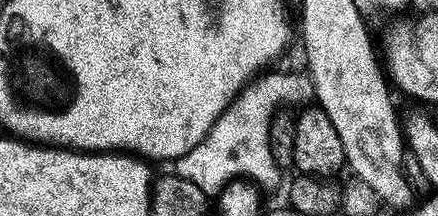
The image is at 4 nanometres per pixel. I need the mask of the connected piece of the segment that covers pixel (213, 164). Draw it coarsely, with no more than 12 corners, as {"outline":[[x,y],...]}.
{"outline":[[260,74],[208,135],[174,160],[208,197],[232,181],[263,189],[277,105],[302,104],[306,74]]}

